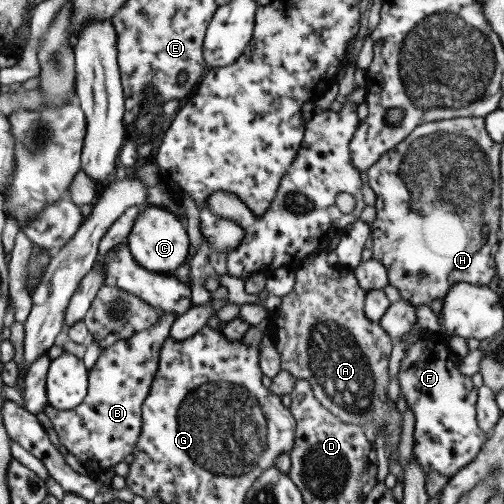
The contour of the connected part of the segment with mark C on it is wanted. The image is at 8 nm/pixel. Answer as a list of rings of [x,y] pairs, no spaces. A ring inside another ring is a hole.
[[[156,205],[144,206],[127,236],[127,245],[134,260],[150,272],[172,275],[179,266],[184,264],[189,255],[187,227],[184,227],[183,223],[167,208]]]

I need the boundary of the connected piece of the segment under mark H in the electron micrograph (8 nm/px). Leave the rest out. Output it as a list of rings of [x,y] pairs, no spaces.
[[[460,117],[457,119],[437,120],[416,127],[402,142],[387,150],[374,166],[366,171],[368,184],[376,194],[376,218],[370,224],[373,258],[379,260],[388,270],[389,284],[397,288],[401,300],[412,304],[430,305],[438,298],[443,299],[452,285],[470,283],[486,286],[497,274],[493,253],[499,245],[498,230],[500,218],[500,156],[501,143],[494,142],[485,129],[485,117]]]

